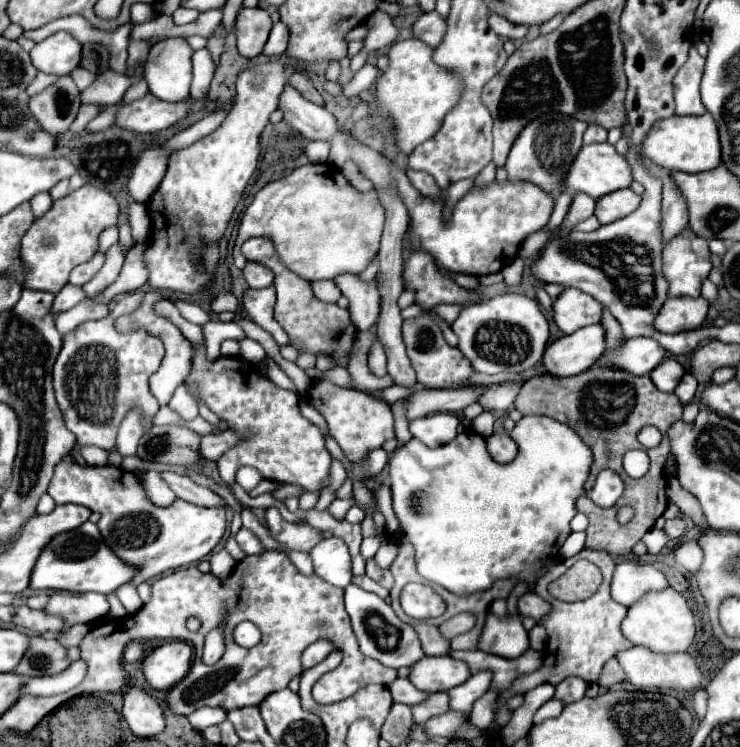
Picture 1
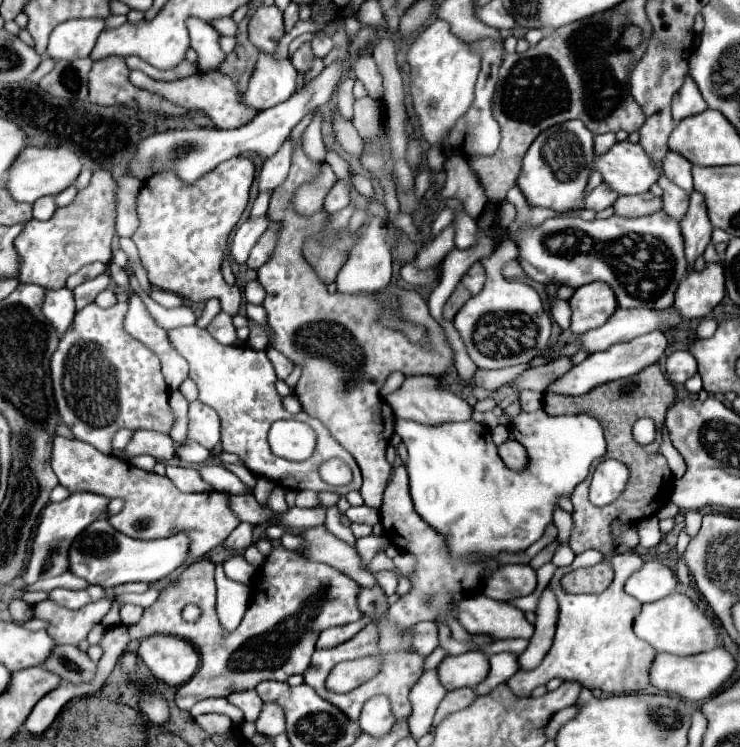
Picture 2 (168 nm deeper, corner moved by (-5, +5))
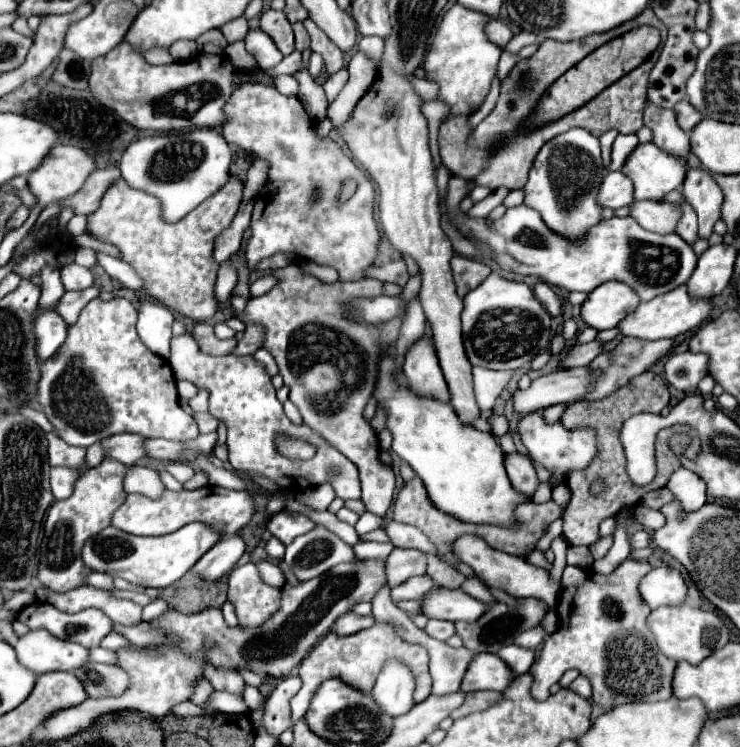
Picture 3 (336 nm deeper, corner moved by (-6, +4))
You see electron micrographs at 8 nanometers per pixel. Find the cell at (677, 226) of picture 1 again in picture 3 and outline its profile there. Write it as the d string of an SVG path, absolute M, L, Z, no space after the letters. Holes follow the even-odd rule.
M648 104L644 110L644 126L652 130L654 136L652 142L660 150L688 162L688 152L690 152L688 134L678 126L676 114L672 110L664 110L654 104Z

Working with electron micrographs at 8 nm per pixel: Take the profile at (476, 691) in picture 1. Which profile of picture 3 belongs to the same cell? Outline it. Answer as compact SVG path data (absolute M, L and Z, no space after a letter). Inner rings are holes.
M510 644L510 646L504 646L498 656L510 666L510 670L514 670L514 676L520 676L520 674L526 674L534 662L534 650L526 650L526 648L520 648L516 644Z

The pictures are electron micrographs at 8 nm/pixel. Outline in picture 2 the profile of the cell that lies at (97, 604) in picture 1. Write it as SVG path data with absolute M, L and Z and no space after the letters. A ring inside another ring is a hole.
M51 599L41 601L33 607L33 619L47 621L47 633L59 643L59 645L79 645L79 641L87 639L89 631L101 623L101 619L107 615L111 607L109 599L101 599L97 603L89 603L77 611L65 609ZM67 637L81 637L81 639L67 639Z

